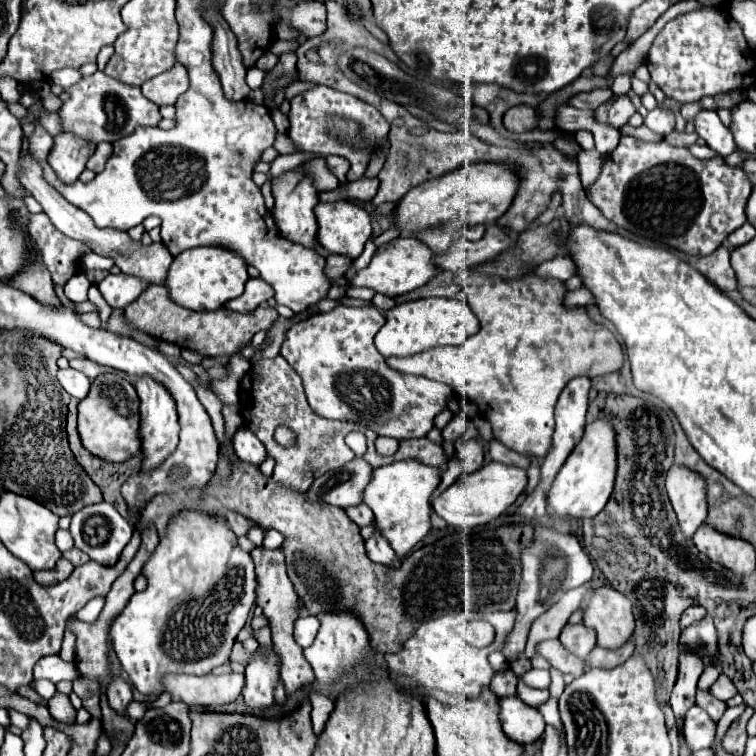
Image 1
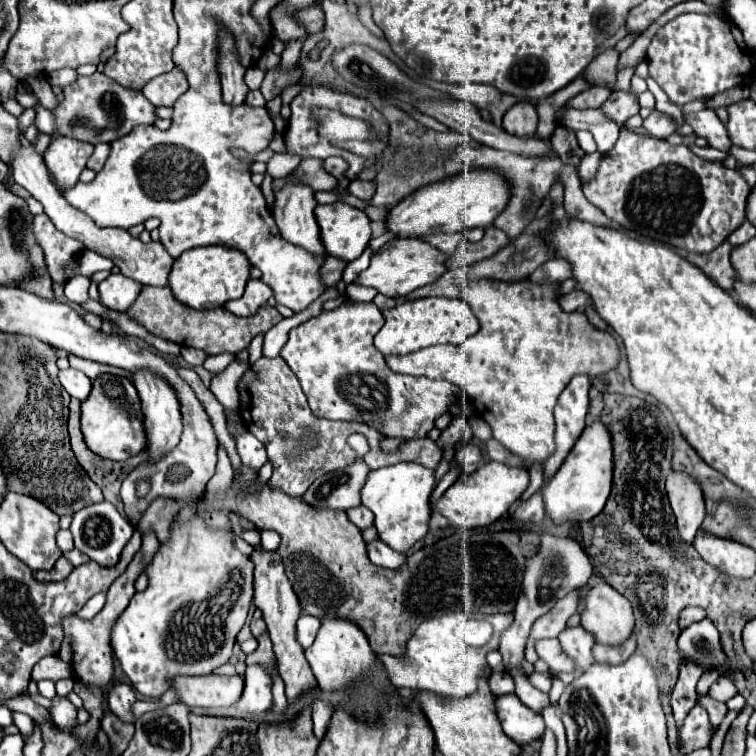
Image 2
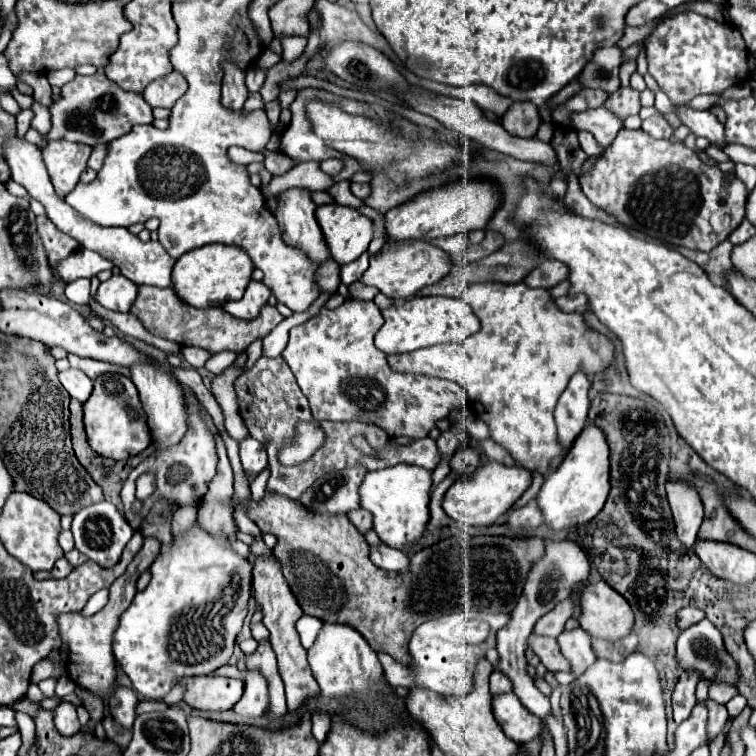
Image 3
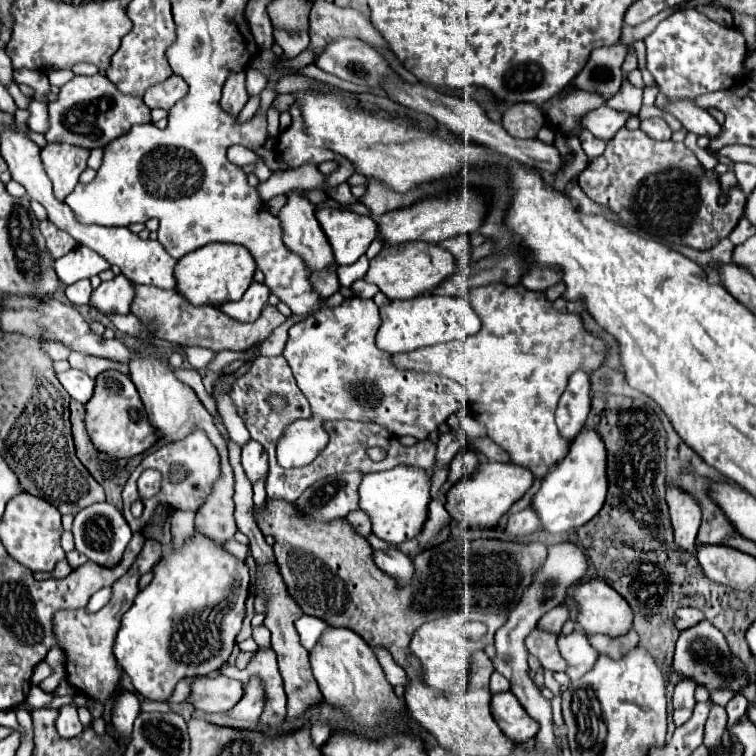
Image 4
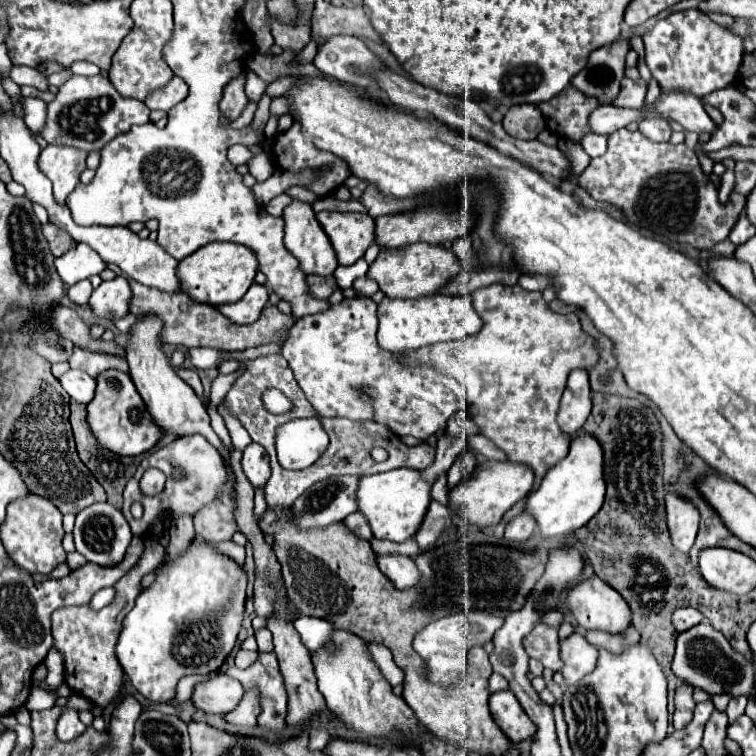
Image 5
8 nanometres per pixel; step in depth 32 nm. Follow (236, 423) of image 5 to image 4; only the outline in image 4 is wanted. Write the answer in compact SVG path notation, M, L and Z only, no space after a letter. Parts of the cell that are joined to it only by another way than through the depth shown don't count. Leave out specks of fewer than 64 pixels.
M230 390L222 392L222 394L216 398L216 402L218 402L218 410L220 410L220 416L222 416L222 422L224 422L226 430L228 430L228 436L230 436L238 446L242 446L244 442L248 442L250 434L248 434L244 422L240 420L240 416L238 416L238 412L236 412L236 408L234 408L234 402L230 400Z

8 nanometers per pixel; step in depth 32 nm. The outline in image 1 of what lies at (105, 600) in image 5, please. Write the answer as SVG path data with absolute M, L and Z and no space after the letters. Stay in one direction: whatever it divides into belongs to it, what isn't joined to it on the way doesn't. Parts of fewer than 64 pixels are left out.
M104 598L90 600L90 602L88 602L88 604L86 604L78 614L76 614L76 618L82 620L82 622L88 622L88 624L96 622L98 616L100 616L100 612L102 612L102 604L104 604Z

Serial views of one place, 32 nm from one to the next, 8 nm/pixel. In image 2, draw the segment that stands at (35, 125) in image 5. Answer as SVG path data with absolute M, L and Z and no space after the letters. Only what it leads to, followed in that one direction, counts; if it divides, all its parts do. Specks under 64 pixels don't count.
M36 106L36 128L46 132L46 134L54 134L56 130L56 120L54 120L54 114L42 106Z

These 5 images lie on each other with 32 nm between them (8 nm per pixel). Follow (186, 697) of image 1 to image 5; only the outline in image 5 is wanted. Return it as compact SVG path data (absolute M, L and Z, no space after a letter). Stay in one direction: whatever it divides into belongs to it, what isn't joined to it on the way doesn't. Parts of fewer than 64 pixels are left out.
M216 674L214 678L196 684L190 700L198 710L212 714L226 714L232 708L236 708L242 696L244 696L244 688L238 680L226 674Z

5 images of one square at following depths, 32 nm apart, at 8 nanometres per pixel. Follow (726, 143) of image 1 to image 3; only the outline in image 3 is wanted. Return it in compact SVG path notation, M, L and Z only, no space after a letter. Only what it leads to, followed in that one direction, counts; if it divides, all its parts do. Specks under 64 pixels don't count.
M678 106L678 118L682 124L686 124L696 136L704 136L710 140L712 146L724 148L724 124L718 122L718 118L710 110L692 110L686 106Z

